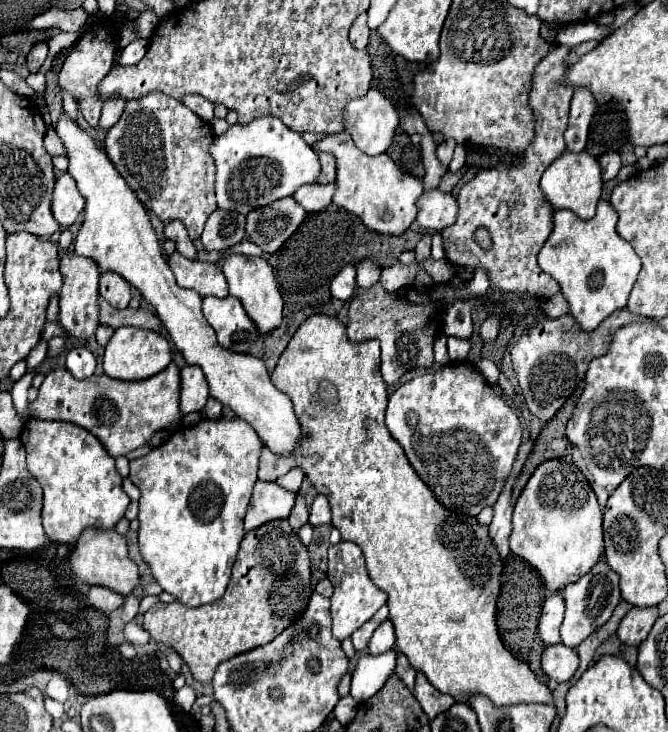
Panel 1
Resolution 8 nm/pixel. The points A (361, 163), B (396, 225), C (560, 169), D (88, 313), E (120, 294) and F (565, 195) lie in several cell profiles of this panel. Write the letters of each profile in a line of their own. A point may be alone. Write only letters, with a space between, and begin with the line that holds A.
A B
C F
D
E

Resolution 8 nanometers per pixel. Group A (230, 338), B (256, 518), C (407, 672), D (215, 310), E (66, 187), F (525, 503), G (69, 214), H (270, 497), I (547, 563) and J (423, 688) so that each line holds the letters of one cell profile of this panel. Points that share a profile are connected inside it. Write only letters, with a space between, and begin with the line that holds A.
A D
B H
C
E G
F I
J

